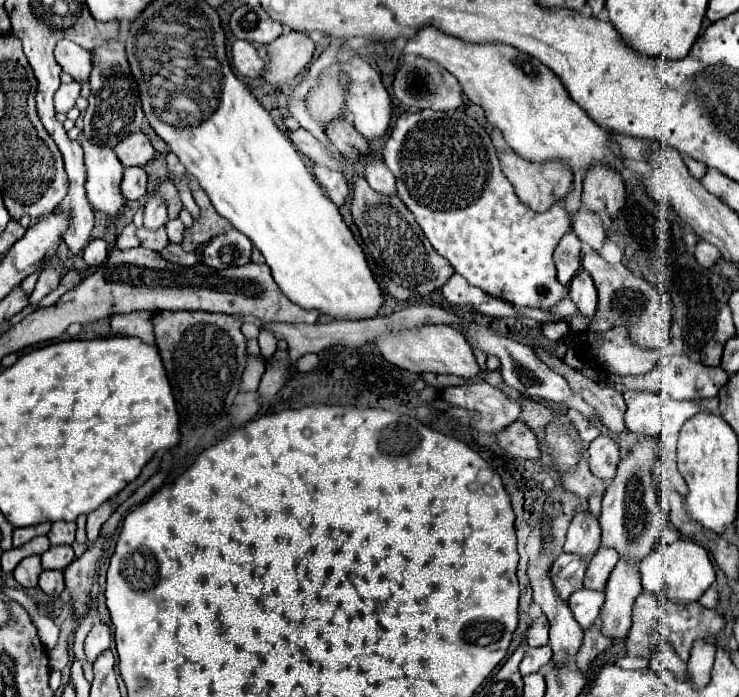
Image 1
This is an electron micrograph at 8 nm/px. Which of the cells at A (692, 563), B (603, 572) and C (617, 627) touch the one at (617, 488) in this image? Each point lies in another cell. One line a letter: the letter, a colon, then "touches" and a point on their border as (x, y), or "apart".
A: touches (645, 556)
B: touches (612, 548)
C: touches (629, 563)

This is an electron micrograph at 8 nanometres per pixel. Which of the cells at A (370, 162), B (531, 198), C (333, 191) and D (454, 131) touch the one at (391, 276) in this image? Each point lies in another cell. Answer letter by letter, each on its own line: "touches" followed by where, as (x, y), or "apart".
A: touches (376, 190)
B: apart
C: touches (350, 195)
D: touches (425, 234)

